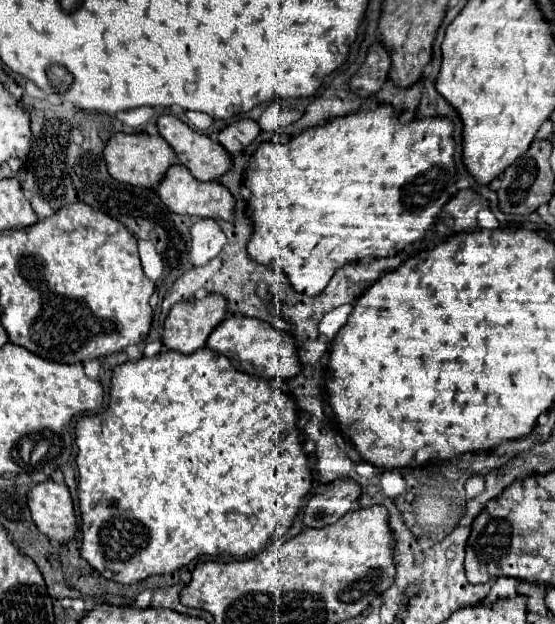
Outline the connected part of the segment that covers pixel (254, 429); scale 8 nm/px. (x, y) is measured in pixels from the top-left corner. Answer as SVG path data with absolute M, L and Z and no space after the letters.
M200 348L194 354L180 354L176 350L162 350L152 358L140 358L136 362L124 362L112 370L110 378L110 398L104 412L85 415L76 422L76 466L78 466L78 508L80 508L80 556L104 578L116 580L120 584L136 584L148 576L170 574L176 568L186 566L198 556L244 556L260 552L274 534L284 534L302 498L312 486L312 474L308 468L308 458L298 440L300 430L296 426L298 412L291 395L279 389L270 388L264 378L248 376L234 370L232 362L208 348Z

